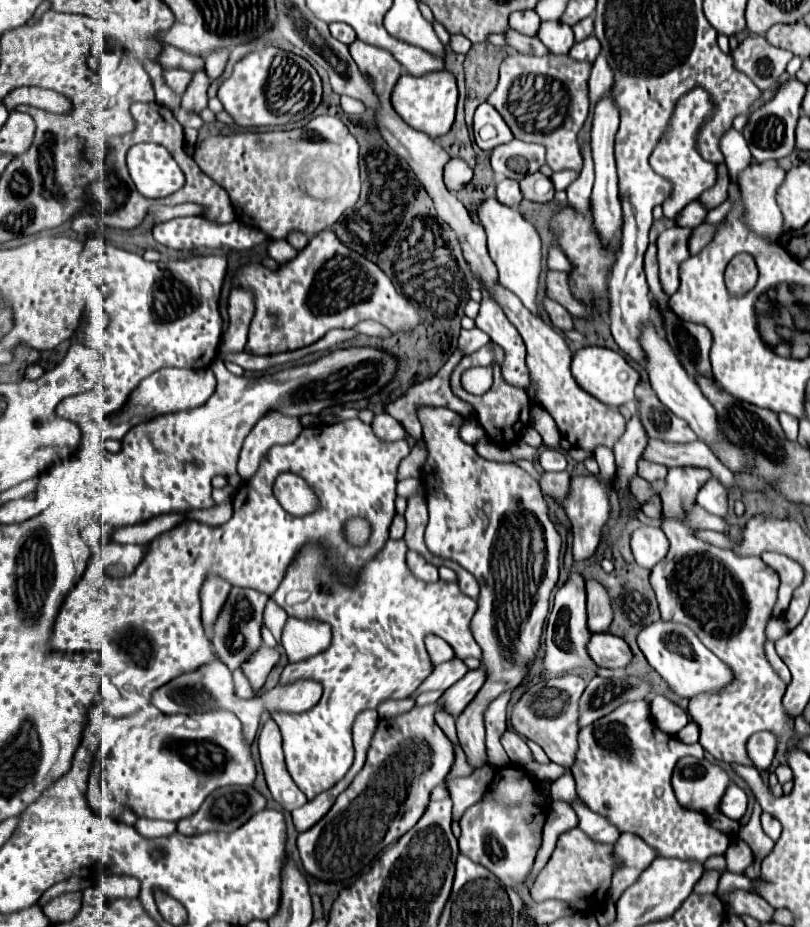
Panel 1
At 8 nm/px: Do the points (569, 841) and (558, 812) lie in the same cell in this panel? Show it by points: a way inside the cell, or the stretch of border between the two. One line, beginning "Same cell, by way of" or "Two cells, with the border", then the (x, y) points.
Two cells, with the border (527, 891), (532, 888), (538, 874), (552, 857), (560, 834), (577, 827)

